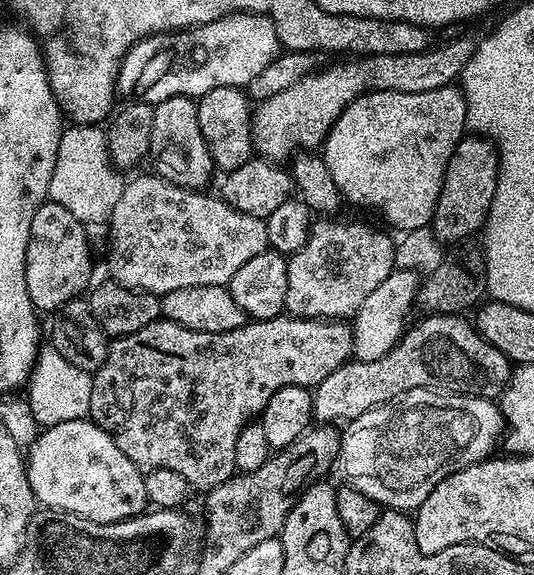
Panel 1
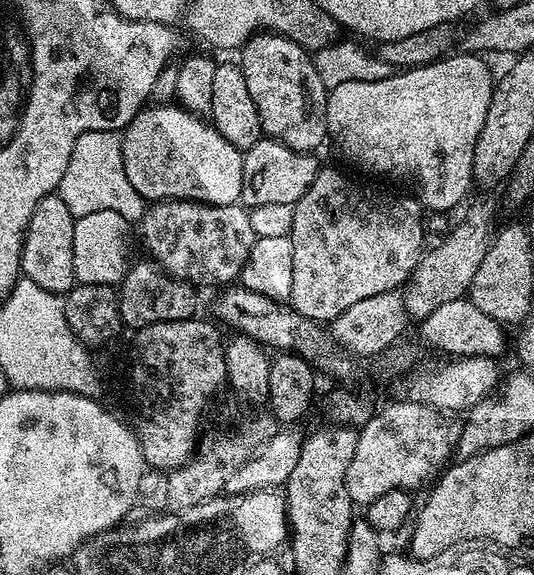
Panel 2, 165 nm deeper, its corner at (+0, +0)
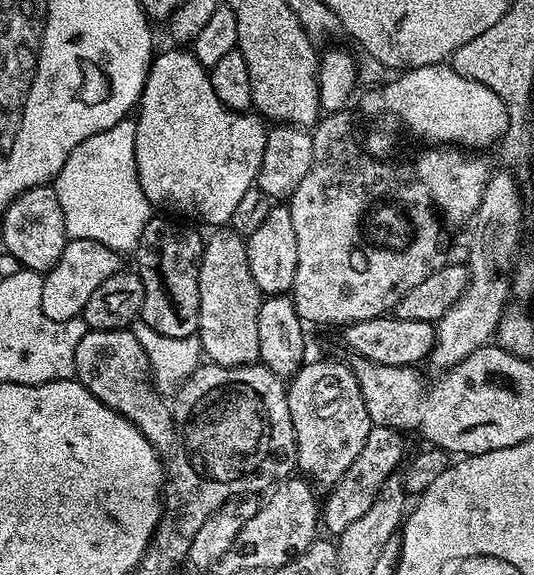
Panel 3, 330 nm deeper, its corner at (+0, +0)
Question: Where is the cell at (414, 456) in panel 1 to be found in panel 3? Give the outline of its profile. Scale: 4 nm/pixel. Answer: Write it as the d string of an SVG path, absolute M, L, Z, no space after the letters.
M374 426L366 438L366 446L362 446L362 454L354 458L354 462L342 474L342 478L332 485L327 493L328 501L322 504L322 528L329 537L338 538L350 526L350 522L358 522L370 506L374 506L374 498L378 498L380 487L405 463L404 440L395 428Z

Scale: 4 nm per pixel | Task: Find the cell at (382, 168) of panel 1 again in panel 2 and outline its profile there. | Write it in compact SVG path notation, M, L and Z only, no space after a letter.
M449 54L432 64L397 70L390 78L382 78L378 82L342 82L342 86L334 86L328 93L326 102L326 118L328 119L328 135L331 143L340 147L340 152L352 164L357 164L364 172L377 172L380 176L405 176L420 187L418 200L429 213L451 213L465 203L464 194L474 188L472 167L474 166L474 146L478 142L478 134L482 134L482 122L486 122L486 110L490 110L490 98L494 87L494 75L483 64L479 55Z

